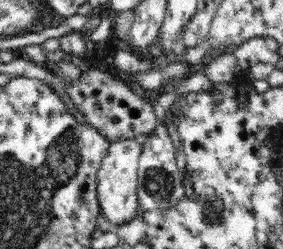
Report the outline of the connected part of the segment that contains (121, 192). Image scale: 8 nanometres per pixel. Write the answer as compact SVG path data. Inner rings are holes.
M117 137L111 139L105 158L100 162L96 190L100 213L107 218L113 228L119 223L130 221L139 209L136 193L138 182L138 164L142 154L143 137Z

